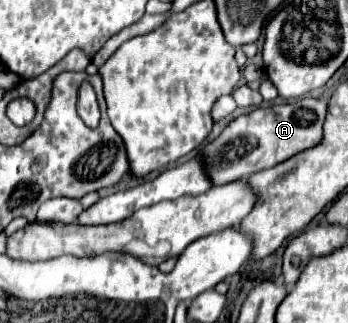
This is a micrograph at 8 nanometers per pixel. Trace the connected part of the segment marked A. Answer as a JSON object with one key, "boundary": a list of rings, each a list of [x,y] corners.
{"boundary":[[[300,98],[288,104],[254,108],[252,112],[234,118],[228,128],[204,148],[206,170],[210,172],[212,184],[228,184],[234,180],[242,180],[242,176],[272,168],[302,150],[314,148],[314,144],[322,140],[326,108],[326,100]]]}

